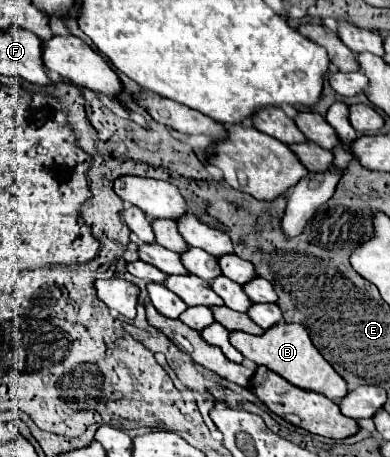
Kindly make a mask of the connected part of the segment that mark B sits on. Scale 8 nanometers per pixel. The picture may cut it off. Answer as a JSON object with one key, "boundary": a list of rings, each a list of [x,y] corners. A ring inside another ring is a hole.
{"boundary":[[[279,323],[277,327],[271,327],[269,331],[265,331],[265,335],[249,335],[243,331],[233,331],[229,337],[231,337],[233,347],[241,351],[245,359],[253,361],[255,365],[265,365],[267,369],[275,371],[277,375],[281,375],[295,387],[321,393],[333,401],[341,401],[347,395],[347,383],[315,349],[315,345],[309,339],[307,329],[301,325]]]}

